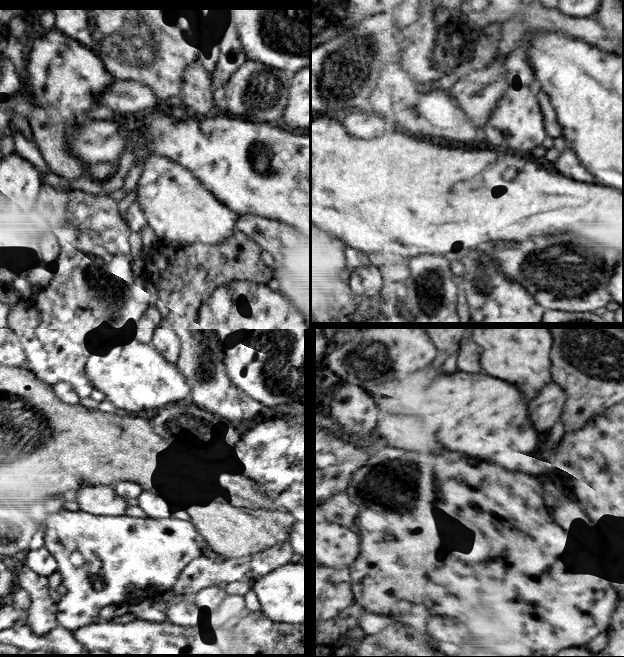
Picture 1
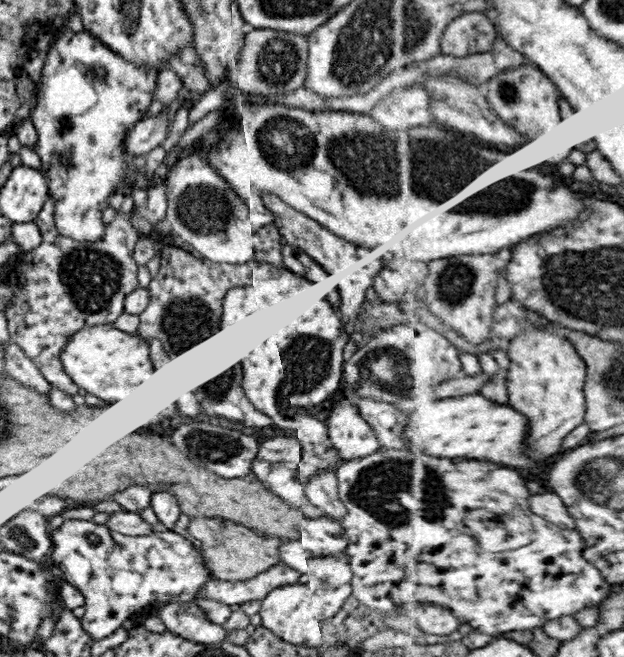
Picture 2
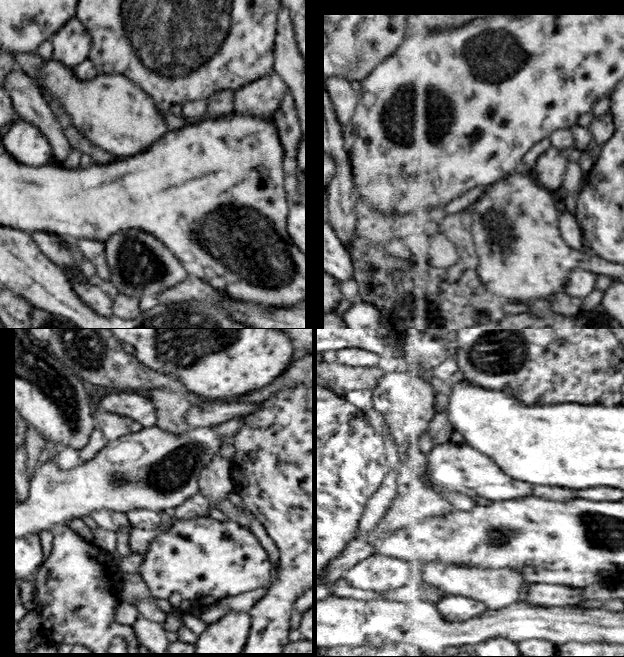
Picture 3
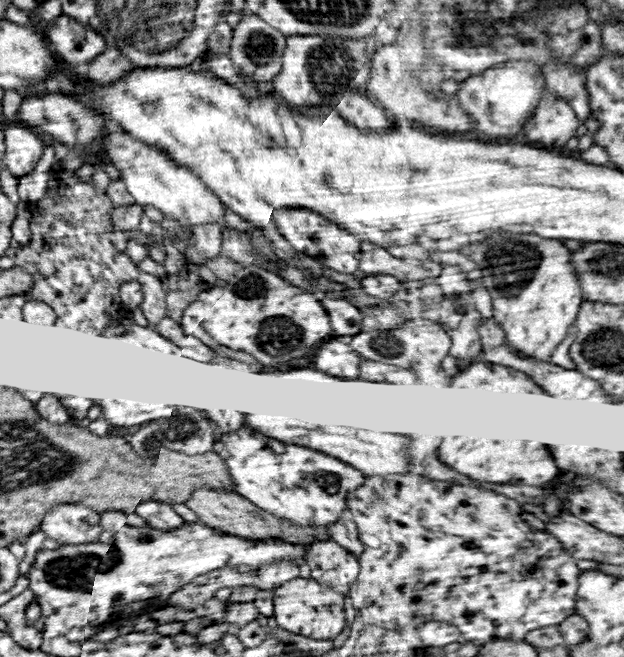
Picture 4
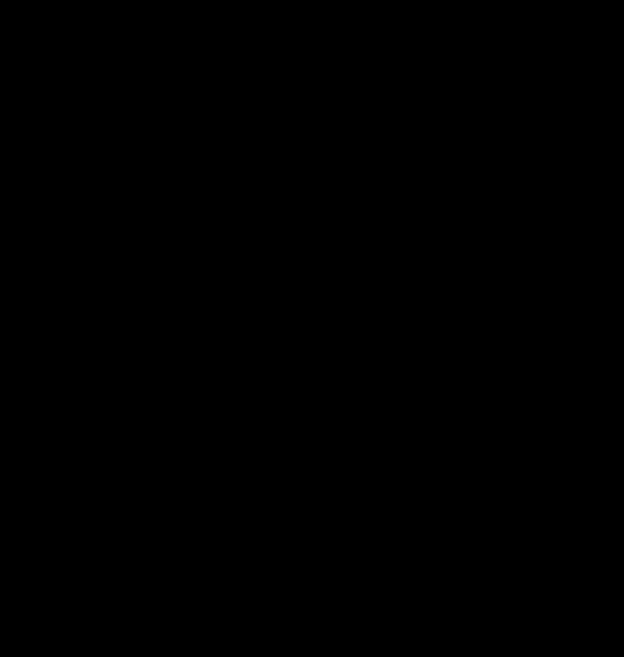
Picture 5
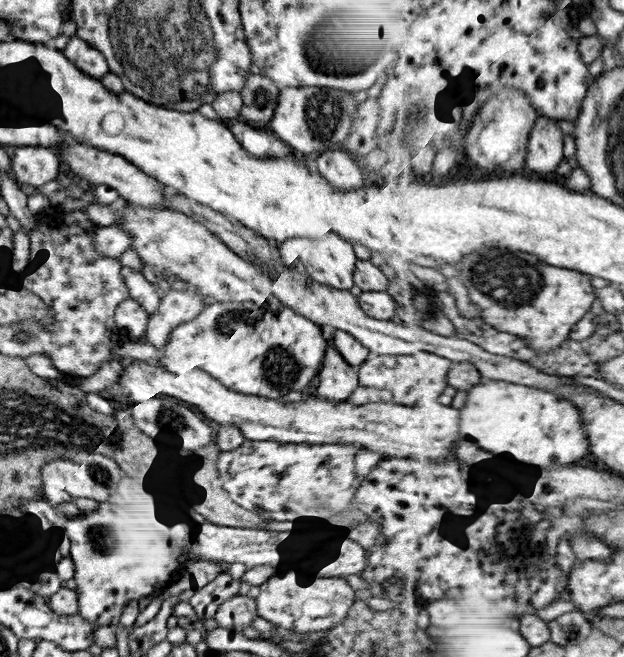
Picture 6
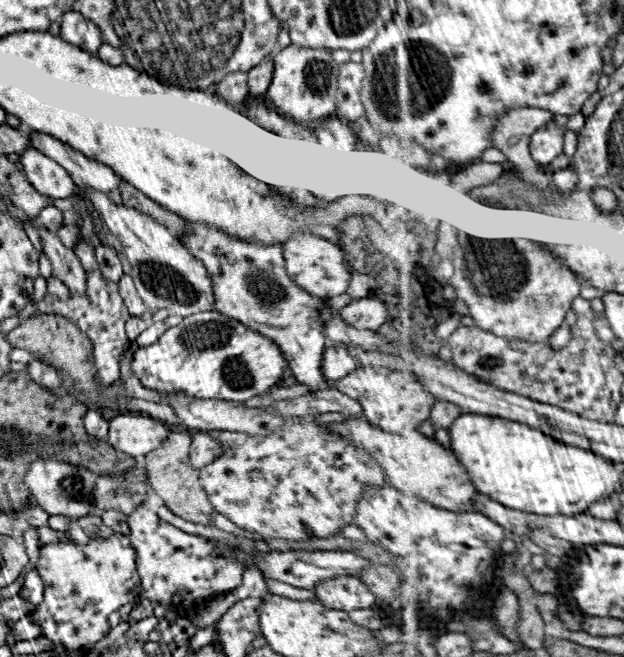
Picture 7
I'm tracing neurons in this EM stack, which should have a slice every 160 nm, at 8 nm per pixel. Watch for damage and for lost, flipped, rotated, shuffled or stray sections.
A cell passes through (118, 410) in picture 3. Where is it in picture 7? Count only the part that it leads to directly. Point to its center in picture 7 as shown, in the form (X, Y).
(137, 436)

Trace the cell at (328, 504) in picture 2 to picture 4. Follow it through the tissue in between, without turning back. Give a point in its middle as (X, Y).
(343, 532)

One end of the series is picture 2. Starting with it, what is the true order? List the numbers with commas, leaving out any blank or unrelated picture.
2, 1, 4, 6, 7, 3

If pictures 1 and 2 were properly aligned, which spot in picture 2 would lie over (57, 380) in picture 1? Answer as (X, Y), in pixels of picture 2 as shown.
(44, 374)

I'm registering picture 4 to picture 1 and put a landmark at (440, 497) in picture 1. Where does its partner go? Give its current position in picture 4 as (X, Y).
(428, 512)

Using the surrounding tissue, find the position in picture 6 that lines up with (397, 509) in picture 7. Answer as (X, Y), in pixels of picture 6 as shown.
(409, 479)

